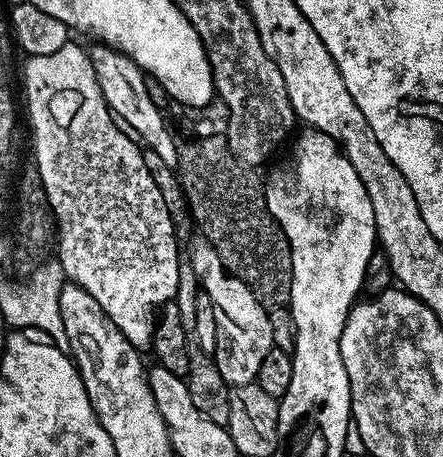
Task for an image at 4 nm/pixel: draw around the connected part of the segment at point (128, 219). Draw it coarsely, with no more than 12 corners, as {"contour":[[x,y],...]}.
{"contour":[[85,46],[27,62],[63,276],[149,348],[180,244]]}

